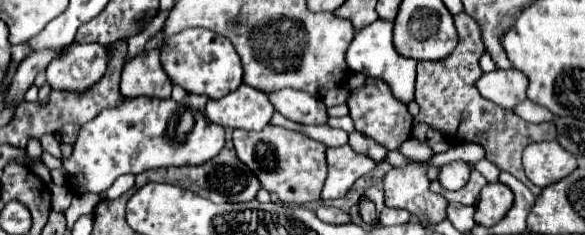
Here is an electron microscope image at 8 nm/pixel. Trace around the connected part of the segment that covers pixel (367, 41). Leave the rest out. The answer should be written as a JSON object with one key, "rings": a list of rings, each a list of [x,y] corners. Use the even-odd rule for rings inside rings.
{"rings":[[[375,20],[373,24],[369,24],[369,28],[361,30],[355,34],[353,42],[349,44],[349,52],[347,52],[347,68],[351,72],[359,72],[365,76],[375,76],[385,80],[393,94],[401,100],[401,102],[409,102],[413,100],[413,92],[415,92],[415,66],[417,60],[413,58],[405,58],[399,56],[397,50],[393,48],[393,20]]]}

